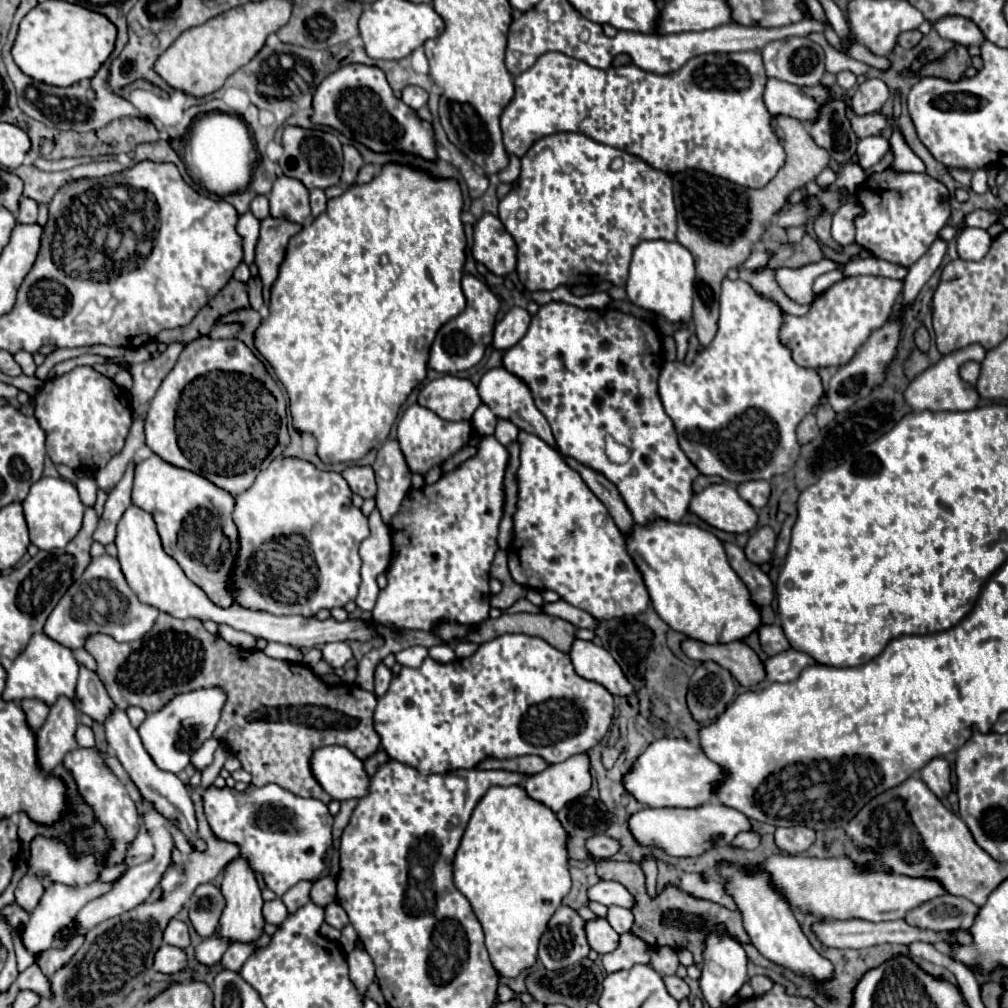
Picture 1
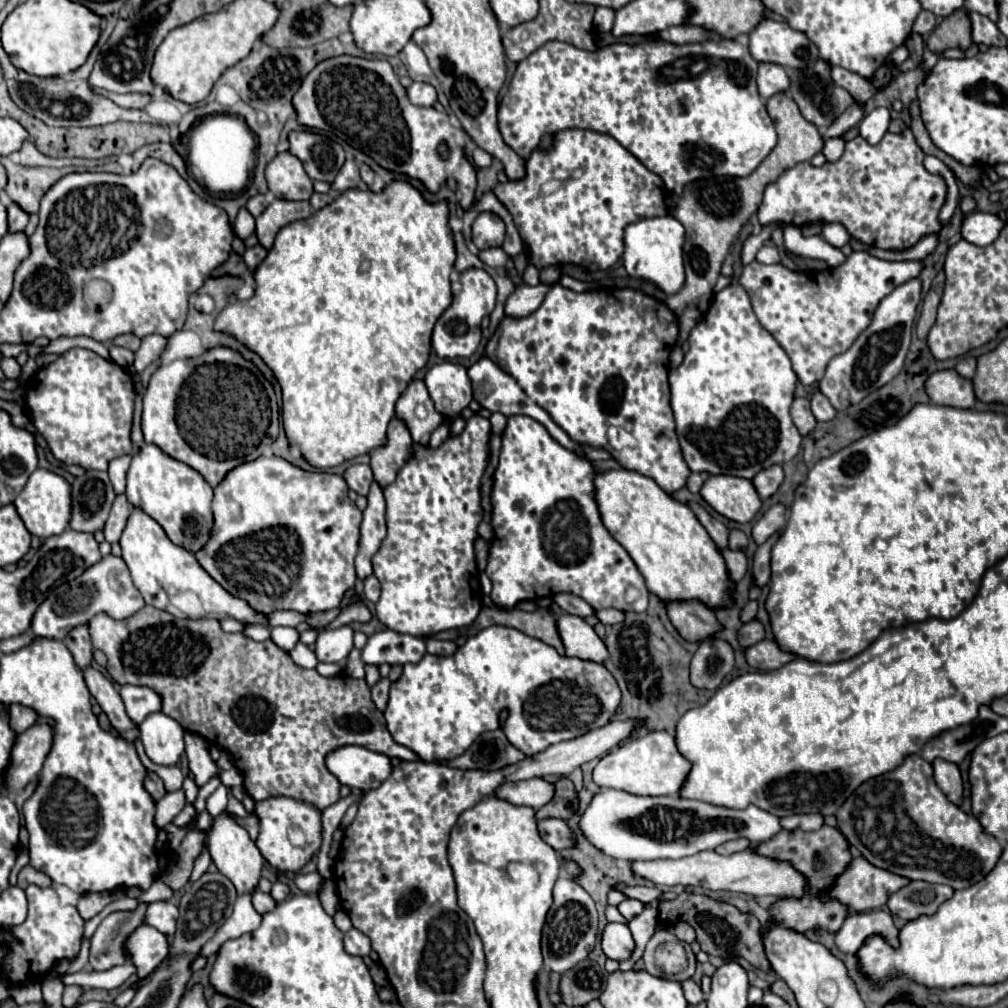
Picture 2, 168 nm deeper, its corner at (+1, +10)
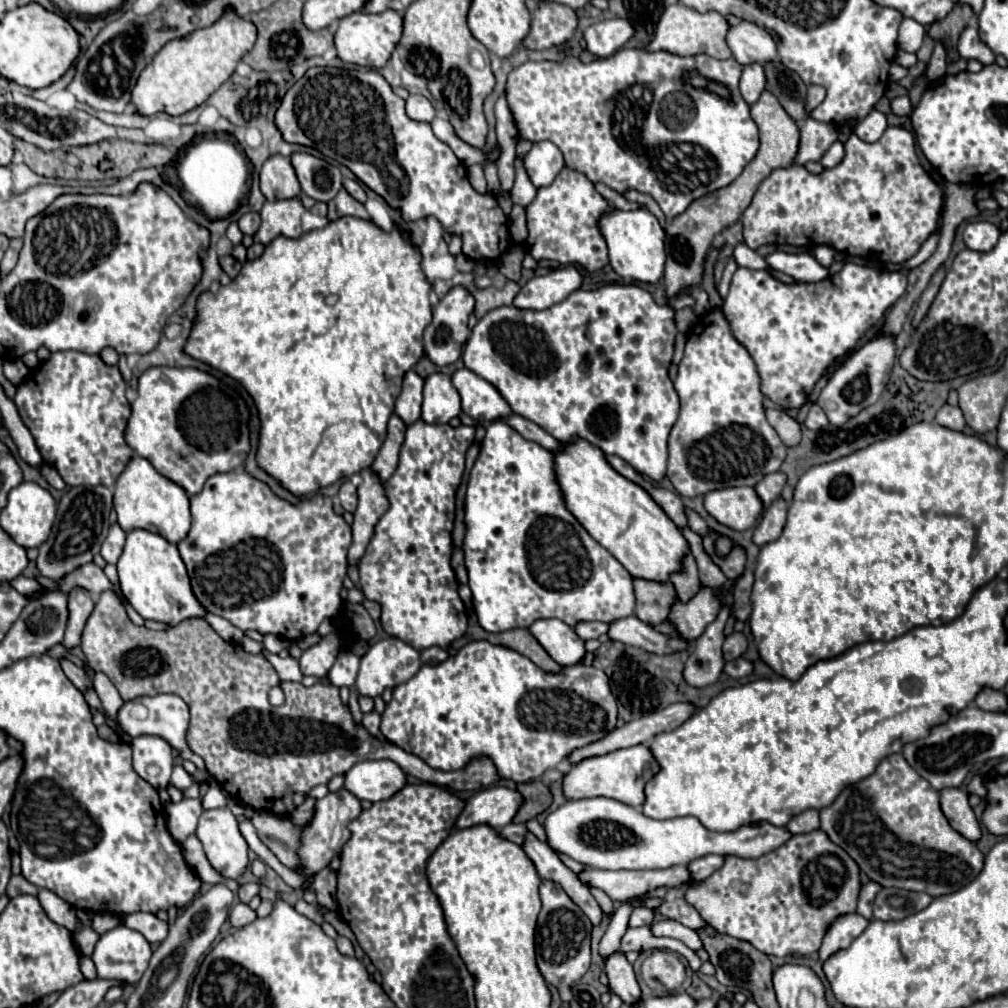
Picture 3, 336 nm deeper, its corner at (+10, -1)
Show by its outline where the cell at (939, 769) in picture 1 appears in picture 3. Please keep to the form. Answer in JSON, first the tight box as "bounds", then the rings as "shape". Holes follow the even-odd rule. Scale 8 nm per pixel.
{"bounds":[940,788,982,842],"shape":[[[962,788],[940,790],[940,804],[942,804],[944,816],[948,818],[950,826],[956,832],[960,832],[970,842],[980,840],[980,836],[982,836],[980,822],[968,804],[968,794]]]}

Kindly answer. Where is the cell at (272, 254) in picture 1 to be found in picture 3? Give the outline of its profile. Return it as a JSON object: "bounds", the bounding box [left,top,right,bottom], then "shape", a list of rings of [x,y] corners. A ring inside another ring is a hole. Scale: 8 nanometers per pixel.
{"bounds":[254,198,304,244],"shape":[[[290,198],[290,200],[274,200],[274,202],[264,202],[260,216],[262,224],[258,234],[254,236],[254,242],[260,244],[270,244],[278,236],[286,238],[300,238],[304,234],[302,230],[302,214],[304,206],[300,198]]]}

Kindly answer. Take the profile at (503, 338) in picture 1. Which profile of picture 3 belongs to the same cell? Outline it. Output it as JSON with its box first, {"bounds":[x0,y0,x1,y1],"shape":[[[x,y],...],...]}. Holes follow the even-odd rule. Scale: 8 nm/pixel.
{"bounds":[514,266,584,310],"shape":[[[566,266],[546,276],[536,276],[522,286],[520,294],[514,300],[514,306],[530,308],[530,310],[550,308],[552,304],[562,302],[574,290],[578,290],[582,280],[584,276],[576,266]]]}

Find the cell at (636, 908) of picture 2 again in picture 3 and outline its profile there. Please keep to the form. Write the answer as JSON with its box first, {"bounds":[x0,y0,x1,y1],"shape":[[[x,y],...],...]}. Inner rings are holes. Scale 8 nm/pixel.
{"bounds":[630,906,654,928],"shape":[[[640,906],[638,910],[634,910],[634,914],[630,916],[630,926],[636,928],[636,926],[650,926],[654,922],[654,910],[646,908],[646,906]]]}

